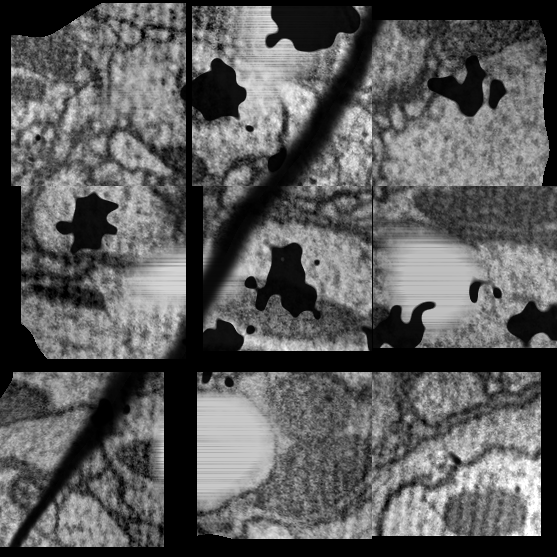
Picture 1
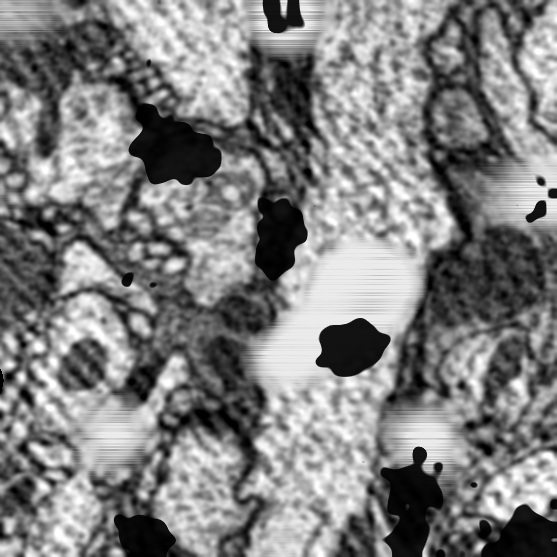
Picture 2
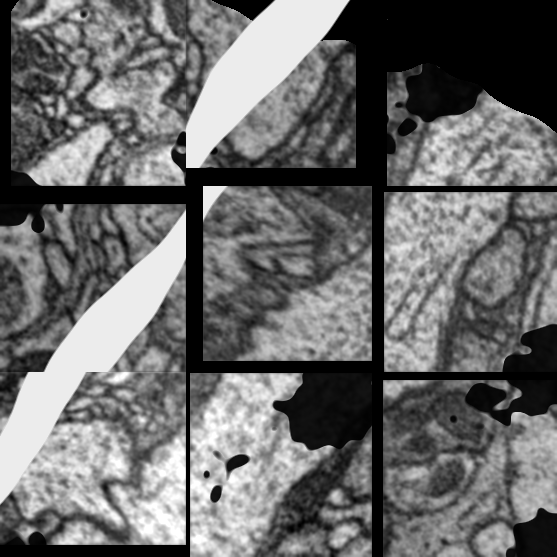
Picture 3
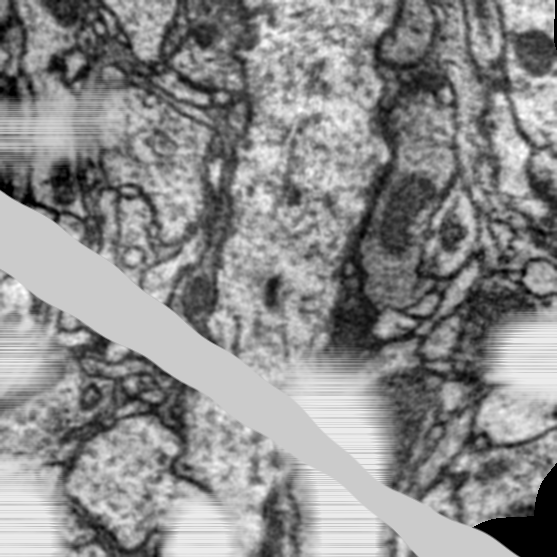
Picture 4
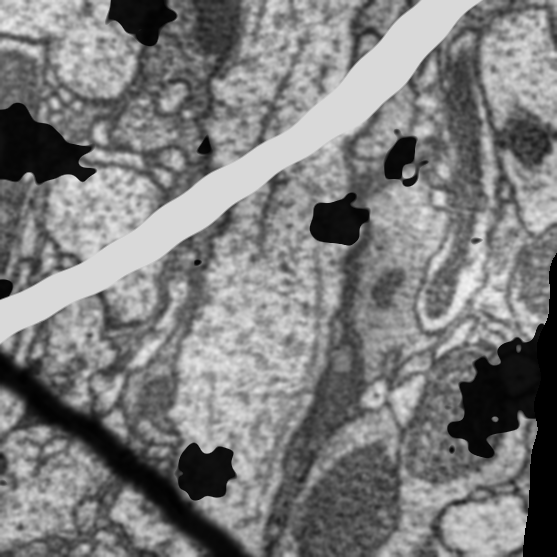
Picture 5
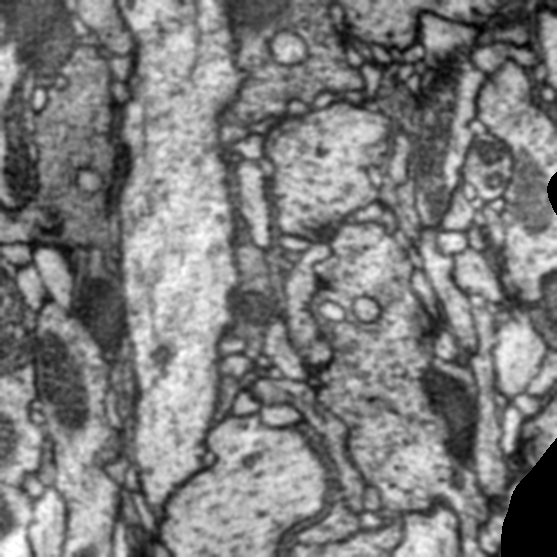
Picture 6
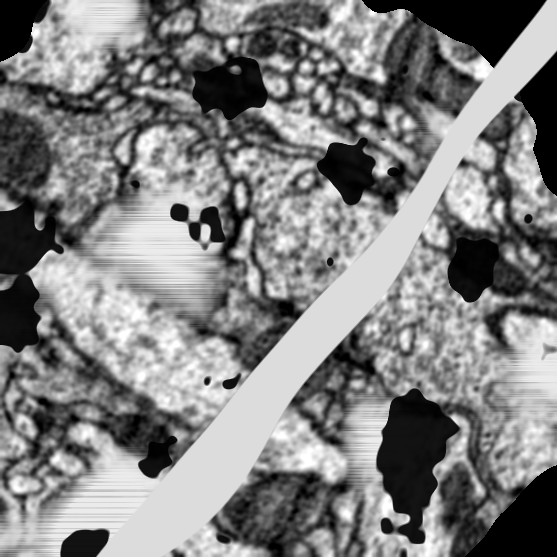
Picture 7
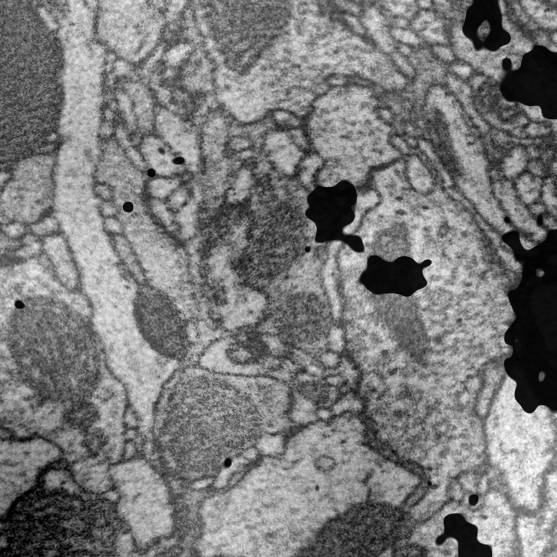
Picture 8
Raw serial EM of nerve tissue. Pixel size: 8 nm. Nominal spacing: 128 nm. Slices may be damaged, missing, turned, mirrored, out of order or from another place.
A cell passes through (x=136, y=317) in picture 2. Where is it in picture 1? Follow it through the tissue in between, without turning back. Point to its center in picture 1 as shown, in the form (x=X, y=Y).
(x=235, y=183)

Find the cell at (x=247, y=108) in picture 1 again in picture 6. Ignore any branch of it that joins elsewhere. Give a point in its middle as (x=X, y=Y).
(x=472, y=275)

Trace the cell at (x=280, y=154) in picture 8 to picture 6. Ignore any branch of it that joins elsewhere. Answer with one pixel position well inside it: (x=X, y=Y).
(x=251, y=206)

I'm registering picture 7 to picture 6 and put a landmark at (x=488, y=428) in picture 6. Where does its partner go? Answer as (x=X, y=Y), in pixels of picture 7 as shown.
(x=504, y=244)

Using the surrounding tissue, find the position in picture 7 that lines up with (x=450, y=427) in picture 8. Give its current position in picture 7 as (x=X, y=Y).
(x=461, y=368)

